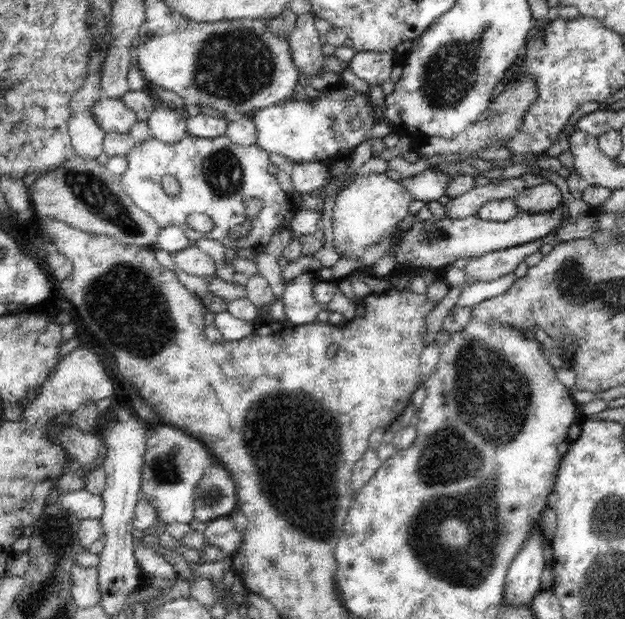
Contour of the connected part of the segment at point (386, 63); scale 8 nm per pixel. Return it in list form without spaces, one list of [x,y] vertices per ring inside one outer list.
[[[394,51],[390,52],[360,52],[348,62],[349,68],[356,77],[364,79],[369,86],[381,85],[388,80],[392,69],[398,63],[394,58]]]

